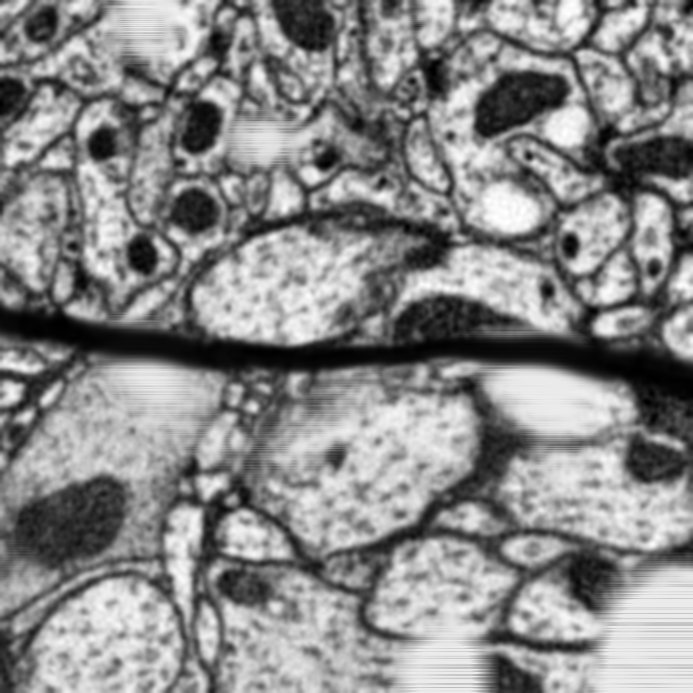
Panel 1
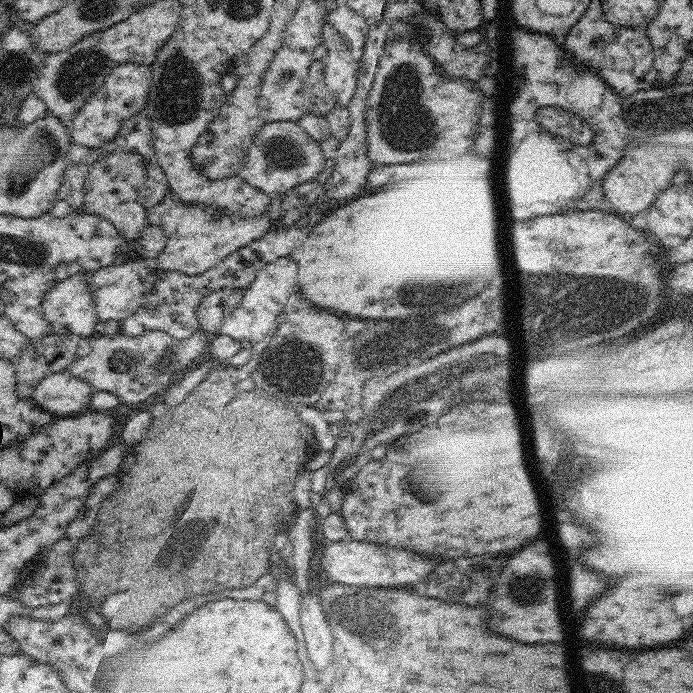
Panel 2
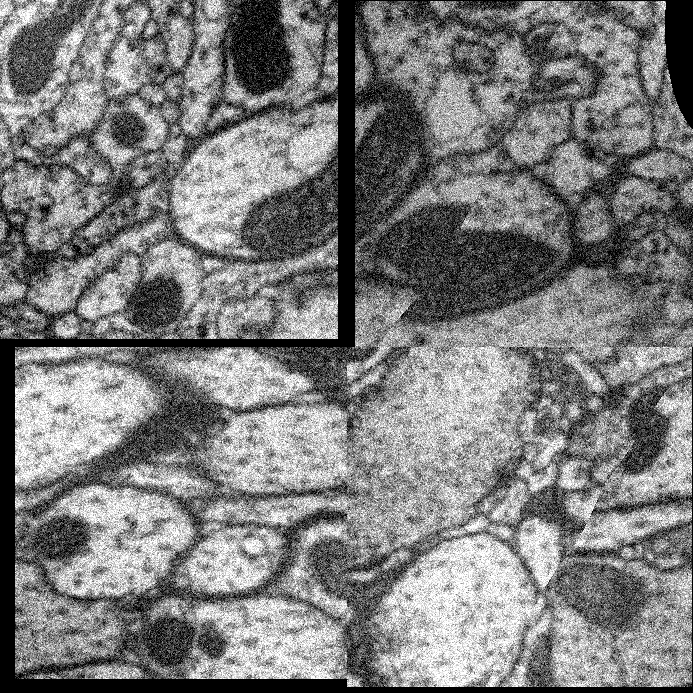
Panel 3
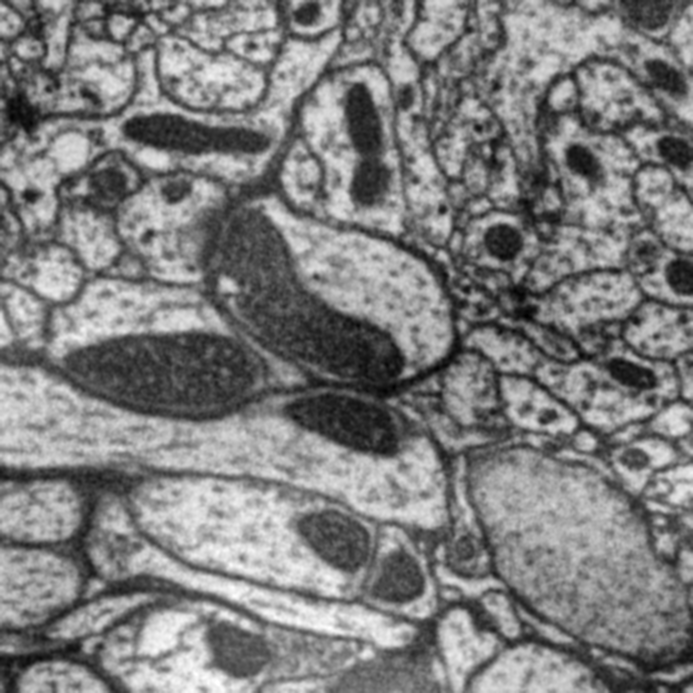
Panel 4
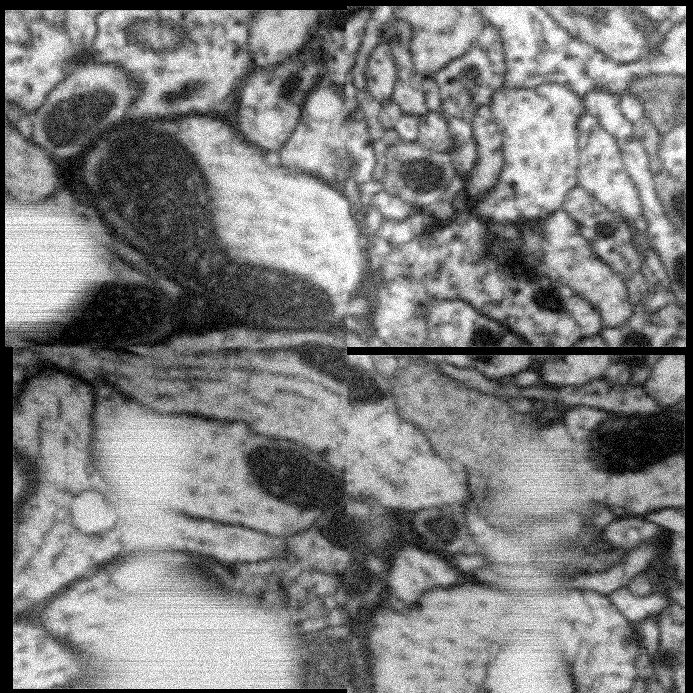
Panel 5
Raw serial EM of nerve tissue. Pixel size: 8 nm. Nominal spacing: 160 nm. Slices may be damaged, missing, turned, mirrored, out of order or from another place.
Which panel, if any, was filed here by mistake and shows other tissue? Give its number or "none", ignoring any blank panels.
none

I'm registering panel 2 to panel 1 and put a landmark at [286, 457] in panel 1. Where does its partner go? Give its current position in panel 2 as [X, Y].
[377, 484]

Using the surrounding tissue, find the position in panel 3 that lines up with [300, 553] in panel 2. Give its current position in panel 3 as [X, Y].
[524, 495]

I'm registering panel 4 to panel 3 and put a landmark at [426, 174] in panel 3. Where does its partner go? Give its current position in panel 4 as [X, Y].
[224, 303]

